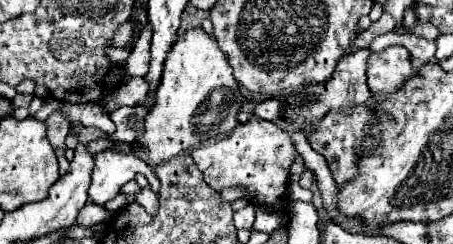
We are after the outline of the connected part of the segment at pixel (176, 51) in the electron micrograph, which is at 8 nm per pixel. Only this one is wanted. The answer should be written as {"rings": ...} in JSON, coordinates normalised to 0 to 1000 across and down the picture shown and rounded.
{"rings":[[[424,115],[384,172],[362,254],[362,303],[340,426],[318,484],[318,541],[305,549],[300,590],[327,615],[322,672],[344,689],[415,607],[437,607],[442,582],[512,533],[530,434],[534,385],[525,336],[481,172],[446,115]]]}

